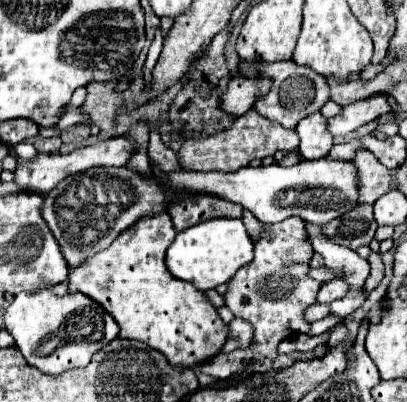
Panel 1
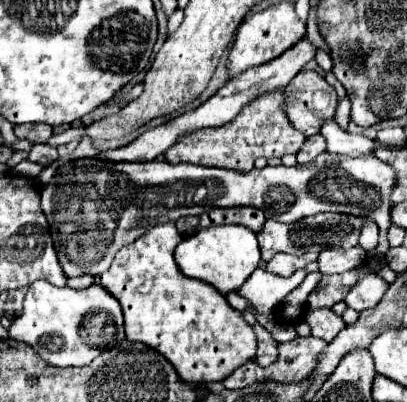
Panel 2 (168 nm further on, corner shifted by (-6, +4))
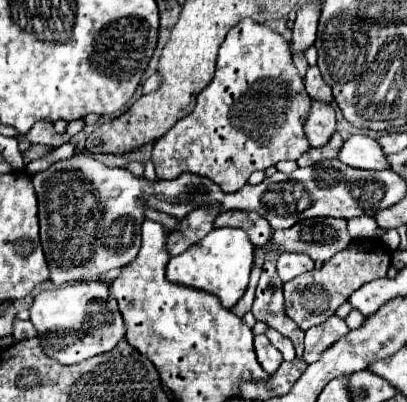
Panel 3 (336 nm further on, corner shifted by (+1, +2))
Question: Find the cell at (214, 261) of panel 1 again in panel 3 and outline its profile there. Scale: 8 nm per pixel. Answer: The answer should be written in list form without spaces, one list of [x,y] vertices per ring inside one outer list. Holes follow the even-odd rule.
[[[221,227],[213,229],[185,253],[171,257],[167,265],[167,281],[211,293],[221,299],[225,309],[231,309],[247,289],[251,267],[253,267],[253,245],[245,235],[245,231],[237,227]]]

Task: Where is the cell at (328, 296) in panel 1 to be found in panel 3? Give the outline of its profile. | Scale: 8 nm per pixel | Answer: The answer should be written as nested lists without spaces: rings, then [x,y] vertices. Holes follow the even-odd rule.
[[[367,239],[361,243],[351,243],[345,247],[345,251],[333,255],[329,261],[323,263],[321,269],[313,269],[309,273],[299,275],[297,279],[291,279],[283,283],[283,295],[285,295],[285,313],[303,329],[321,325],[325,319],[333,317],[335,311],[349,299],[353,291],[357,291],[367,281],[385,277],[387,269],[391,265],[391,253],[379,239]]]

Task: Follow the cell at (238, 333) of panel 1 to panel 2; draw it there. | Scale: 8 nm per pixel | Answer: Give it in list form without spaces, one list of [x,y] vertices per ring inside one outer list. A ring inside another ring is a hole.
[[[252,325],[254,327],[254,333],[256,333],[256,339],[258,339],[258,347],[256,347],[256,357],[254,361],[262,367],[268,367],[272,361],[276,361],[276,341],[272,339],[272,335],[260,325]]]

